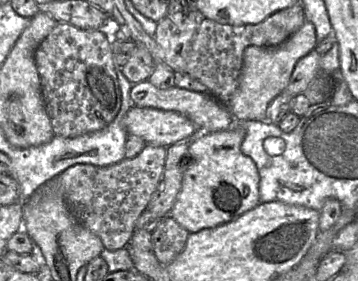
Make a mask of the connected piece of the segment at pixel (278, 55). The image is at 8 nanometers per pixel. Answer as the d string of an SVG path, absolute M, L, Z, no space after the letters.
M306 21L298 31L280 45L246 47L238 87L228 103L234 119L238 122L267 121L269 105L287 87L297 62L314 51L317 43L315 27L311 22Z

